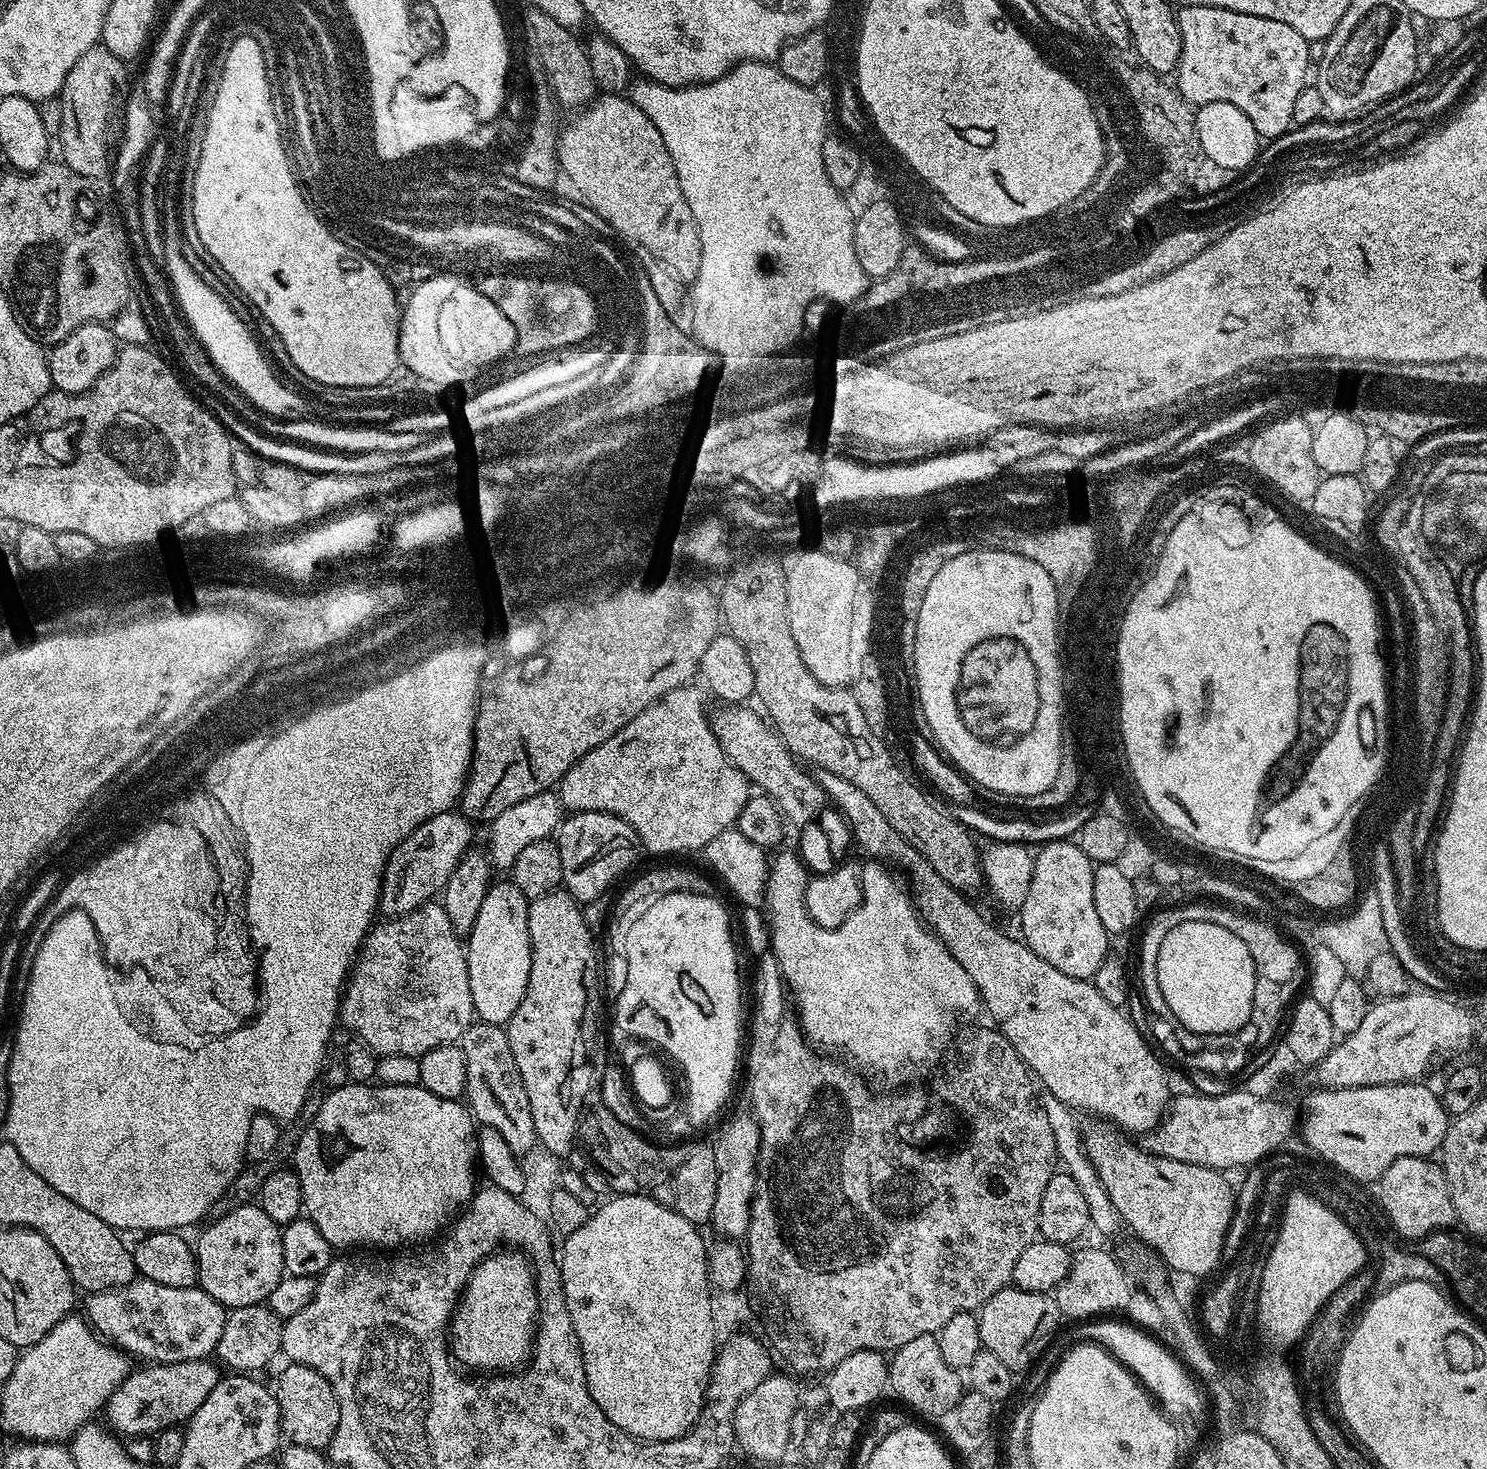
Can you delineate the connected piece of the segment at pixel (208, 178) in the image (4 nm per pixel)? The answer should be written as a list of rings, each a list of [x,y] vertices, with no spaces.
[[[240,36],[226,50],[226,66],[219,72],[215,86],[218,94],[214,98],[214,104],[210,106],[210,112],[202,131],[205,141],[198,145],[201,157],[198,161],[197,172],[193,176],[193,192],[190,207],[194,226],[196,227],[195,239],[204,247],[203,251],[218,262],[218,266],[227,274],[233,282],[235,291],[243,294],[245,301],[274,330],[278,330],[278,338],[282,338],[282,346],[286,346],[286,354],[306,374],[306,378],[313,385],[329,384],[332,388],[362,388],[358,390],[376,390],[381,384],[389,383],[393,379],[392,371],[400,364],[400,321],[402,319],[402,304],[396,301],[397,289],[393,283],[387,280],[387,271],[381,265],[376,264],[368,256],[349,251],[345,244],[339,243],[335,238],[330,238],[326,226],[310,210],[308,201],[299,193],[295,176],[291,170],[291,162],[288,161],[287,152],[283,148],[282,138],[279,136],[278,118],[274,114],[274,104],[270,96],[270,82],[266,78],[266,62],[263,61],[262,47],[253,37]]]

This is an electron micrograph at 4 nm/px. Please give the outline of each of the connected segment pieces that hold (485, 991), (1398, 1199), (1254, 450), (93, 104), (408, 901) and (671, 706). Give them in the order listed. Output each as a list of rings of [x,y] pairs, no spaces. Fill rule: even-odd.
[[[511,882],[493,883],[486,898],[482,898],[478,918],[474,918],[474,926],[466,937],[470,998],[477,1021],[507,1025],[508,1019],[518,1010],[518,1002],[522,1002],[522,994],[526,994],[532,957],[529,903],[528,897]]]
[[[1427,1156],[1398,1158],[1380,1175],[1378,1187],[1378,1203],[1387,1223],[1392,1223],[1404,1236],[1423,1238],[1432,1232],[1451,1229],[1457,1223],[1444,1169],[1435,1159]]]
[[[1284,414],[1257,427],[1256,440],[1252,440],[1252,448],[1248,448],[1247,461],[1257,477],[1260,475],[1262,479],[1269,480],[1286,499],[1311,502],[1320,485],[1322,473],[1314,462],[1313,425],[1308,425],[1298,415]]]
[[[97,46],[86,50],[86,54],[82,54],[82,58],[78,58],[78,62],[74,62],[74,70],[70,70],[70,74],[66,74],[66,82],[60,88],[58,99],[62,102],[62,130],[58,137],[58,143],[60,143],[60,152],[64,155],[61,156],[62,163],[70,166],[70,170],[74,170],[94,182],[100,182],[103,176],[105,179],[110,172],[110,162],[108,164],[110,153],[107,150],[107,118],[113,106],[112,99],[118,90],[116,85],[124,80],[124,68],[126,68],[125,61],[110,54],[110,50]]]
[[[458,810],[436,814],[416,827],[394,851],[384,868],[379,913],[386,918],[404,916],[439,895],[454,868],[471,847],[473,821]]]
[[[699,687],[675,688],[662,700],[655,700],[638,718],[618,730],[606,742],[594,746],[558,785],[561,809],[573,812],[609,812],[632,827],[637,841],[652,852],[668,856],[671,852],[699,853],[718,834],[735,825],[750,795],[750,783],[728,760],[712,729],[710,712],[704,709],[705,693]]]

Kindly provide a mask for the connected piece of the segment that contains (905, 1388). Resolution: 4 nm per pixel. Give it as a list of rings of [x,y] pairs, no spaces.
[[[932,1334],[914,1338],[906,1342],[906,1346],[891,1353],[888,1360],[888,1388],[901,1400],[899,1403],[905,1409],[913,1408],[924,1416],[951,1413],[966,1392],[966,1384],[961,1373],[946,1366],[946,1361],[942,1358],[942,1349],[938,1347],[936,1336]]]

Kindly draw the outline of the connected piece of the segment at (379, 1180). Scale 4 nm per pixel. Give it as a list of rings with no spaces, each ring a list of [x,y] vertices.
[[[349,1082],[342,1088],[331,1089],[327,1093],[329,1096],[321,1102],[320,1109],[313,1114],[312,1121],[305,1126],[304,1133],[301,1134],[300,1141],[296,1144],[294,1170],[298,1174],[298,1182],[302,1186],[303,1211],[306,1213],[307,1219],[312,1220],[314,1226],[318,1226],[318,1230],[322,1230],[322,1238],[326,1238],[326,1242],[330,1242],[333,1249],[336,1250],[396,1250],[399,1249],[396,1248],[399,1244],[412,1244],[415,1240],[428,1240],[440,1227],[443,1229],[467,1205],[477,1187],[476,1138],[478,1128],[474,1123],[471,1111],[460,1100],[438,1098],[434,1094],[430,1094],[430,1090],[420,1087],[416,1082],[412,1082],[412,1084],[384,1084],[381,1088],[371,1088],[372,1086],[368,1082]]]

